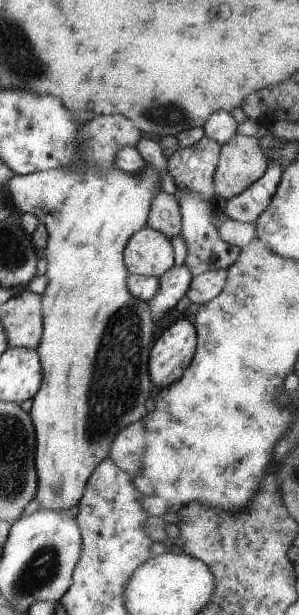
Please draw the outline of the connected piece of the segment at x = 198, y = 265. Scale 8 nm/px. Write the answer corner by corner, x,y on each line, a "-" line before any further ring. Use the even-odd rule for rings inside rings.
179,188
174,197
179,203
181,215
181,232
179,234
187,249
183,263
192,269
192,277
206,270
226,270
236,262
240,256
240,248
231,246
225,240
222,240
220,233
212,223
212,215
218,213
215,200
204,201
201,196
181,192

